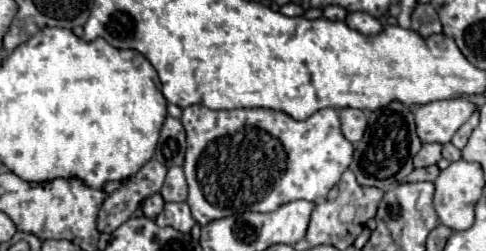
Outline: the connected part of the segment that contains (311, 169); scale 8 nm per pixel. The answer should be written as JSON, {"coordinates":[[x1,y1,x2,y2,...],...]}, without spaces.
{"coordinates":[[190,105,182,113,182,125,188,135,184,161,188,205,200,225,246,207,266,213,296,199,326,199,354,153,340,131,336,109,322,109,306,121,294,121,272,109,212,111,204,105]]}

